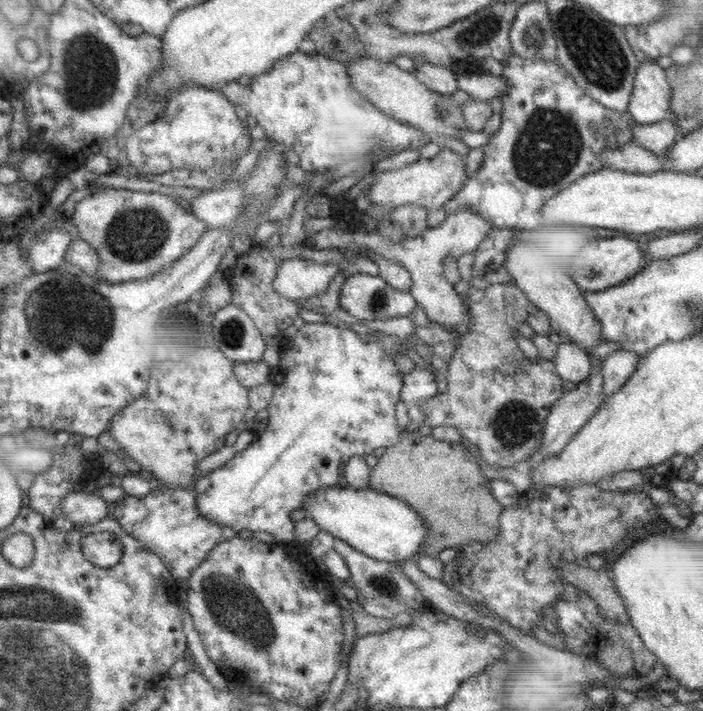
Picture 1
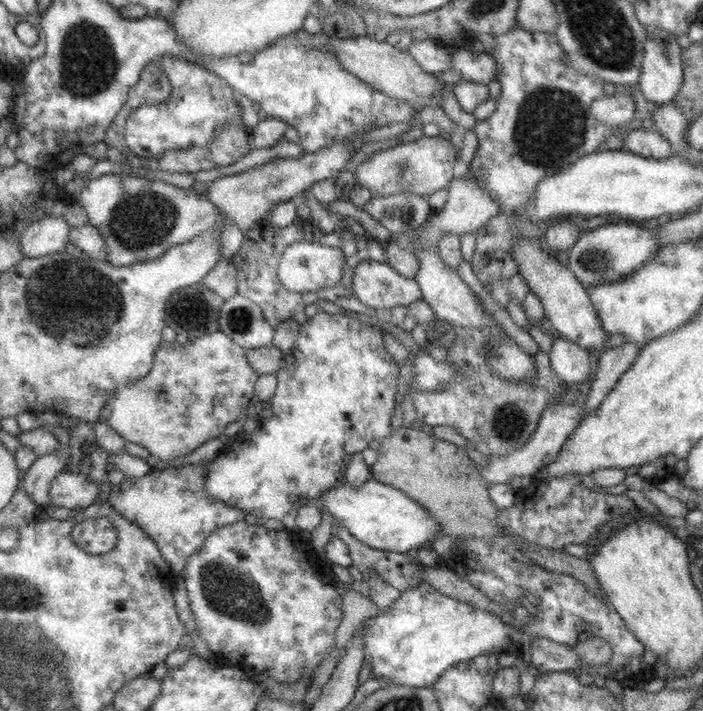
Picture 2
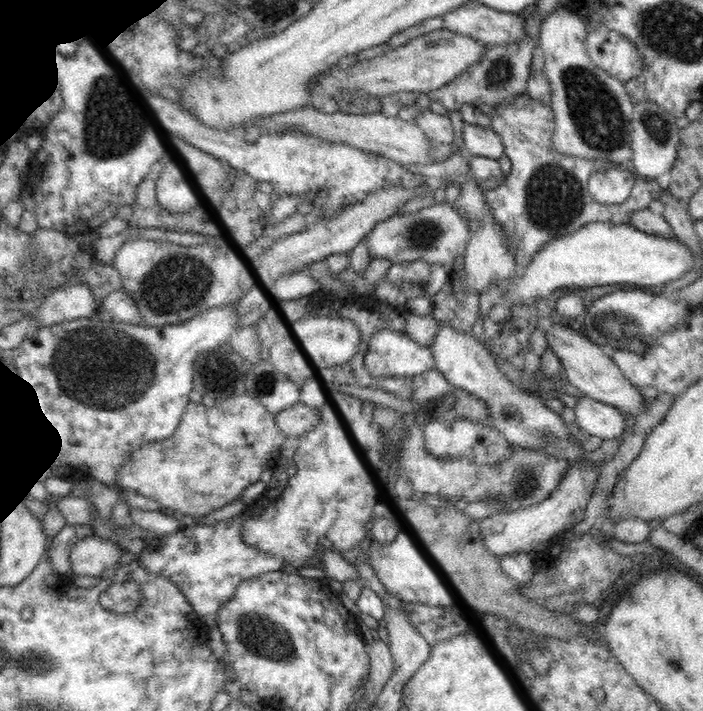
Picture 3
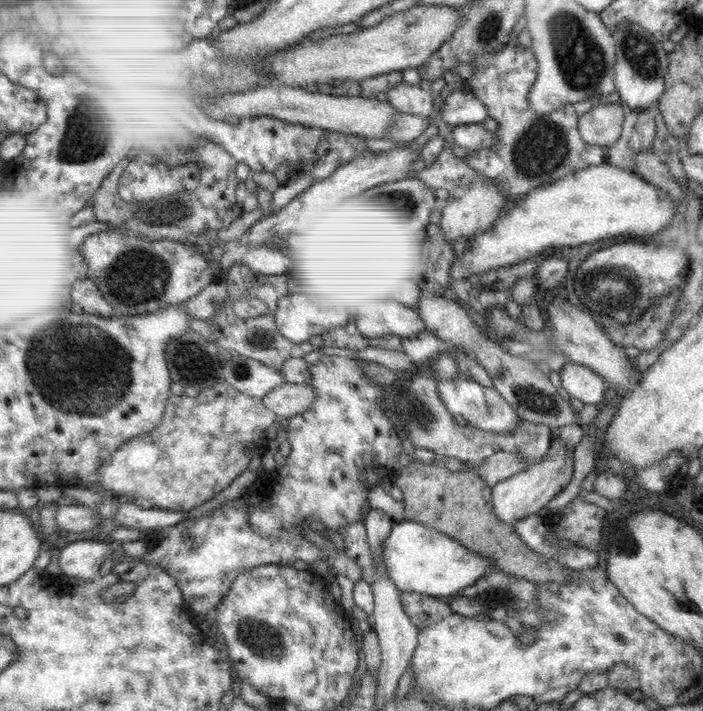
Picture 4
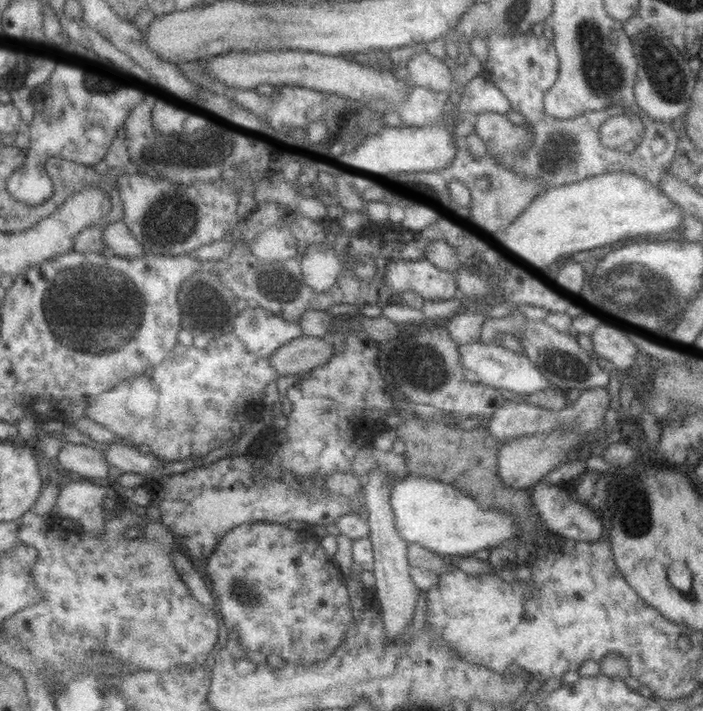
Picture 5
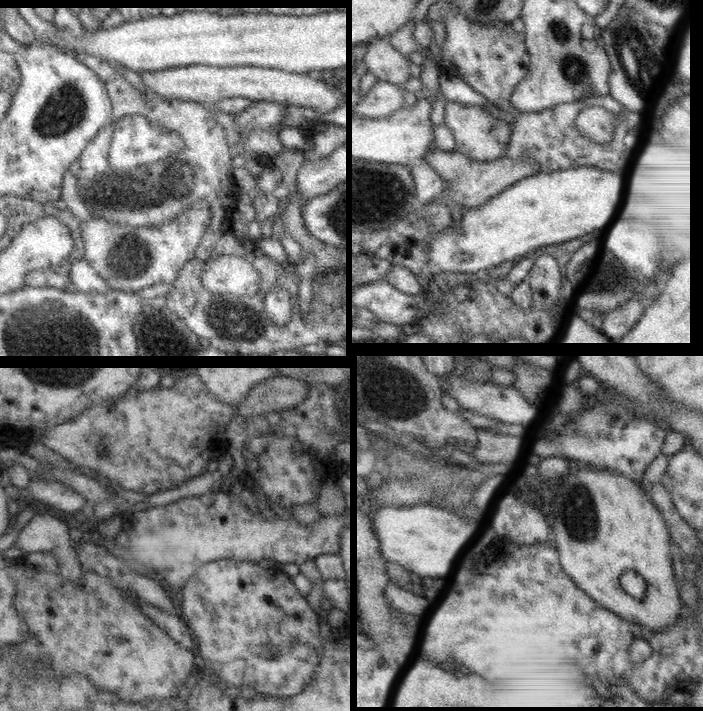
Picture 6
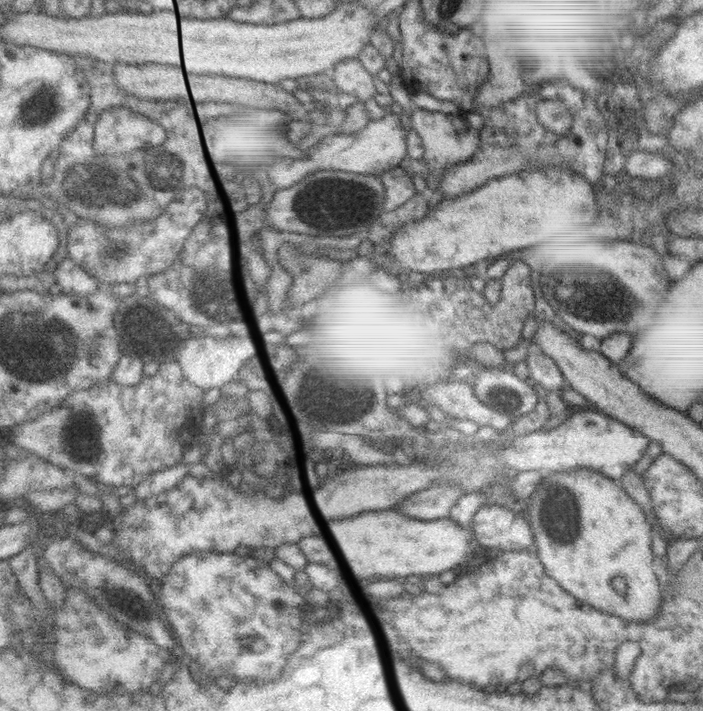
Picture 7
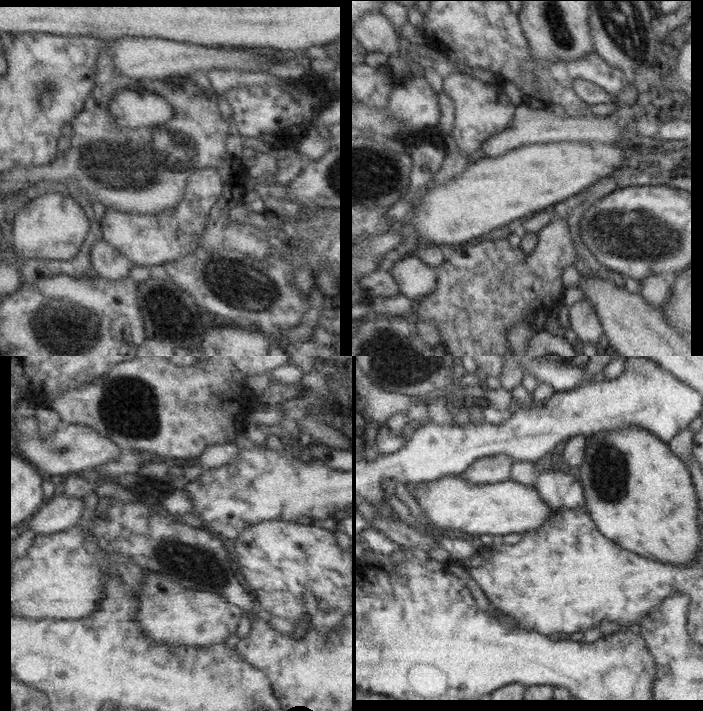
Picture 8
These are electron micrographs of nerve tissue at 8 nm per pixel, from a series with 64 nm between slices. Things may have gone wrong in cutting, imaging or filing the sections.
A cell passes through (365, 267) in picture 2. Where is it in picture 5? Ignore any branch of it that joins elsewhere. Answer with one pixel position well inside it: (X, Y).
(422, 276)

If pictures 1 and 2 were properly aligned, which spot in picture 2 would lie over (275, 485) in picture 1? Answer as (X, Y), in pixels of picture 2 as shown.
(278, 472)

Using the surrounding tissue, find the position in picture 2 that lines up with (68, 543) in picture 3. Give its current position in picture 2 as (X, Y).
(43, 476)

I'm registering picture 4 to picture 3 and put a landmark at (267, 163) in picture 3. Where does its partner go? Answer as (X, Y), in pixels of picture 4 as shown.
(243, 143)

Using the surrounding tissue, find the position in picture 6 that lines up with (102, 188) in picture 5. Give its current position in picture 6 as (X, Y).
(56, 225)

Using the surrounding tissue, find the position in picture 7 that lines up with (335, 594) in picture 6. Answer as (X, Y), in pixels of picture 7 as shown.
(316, 577)

